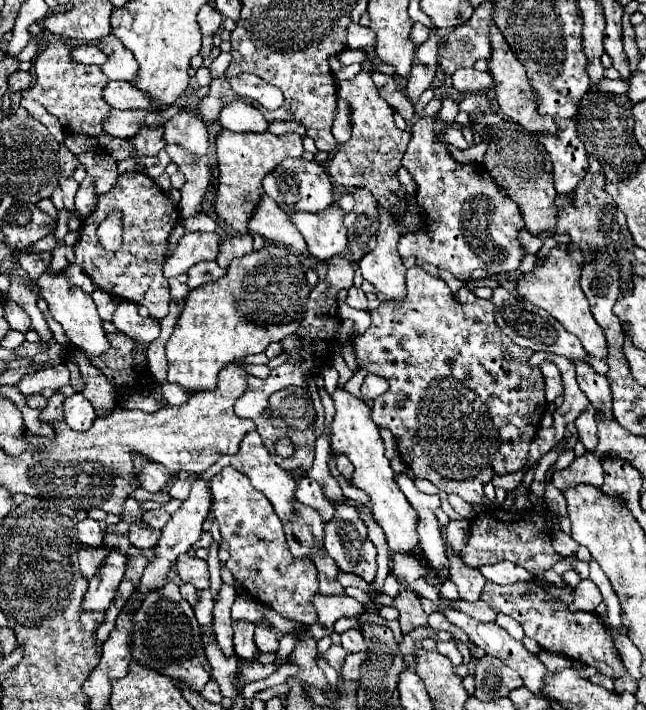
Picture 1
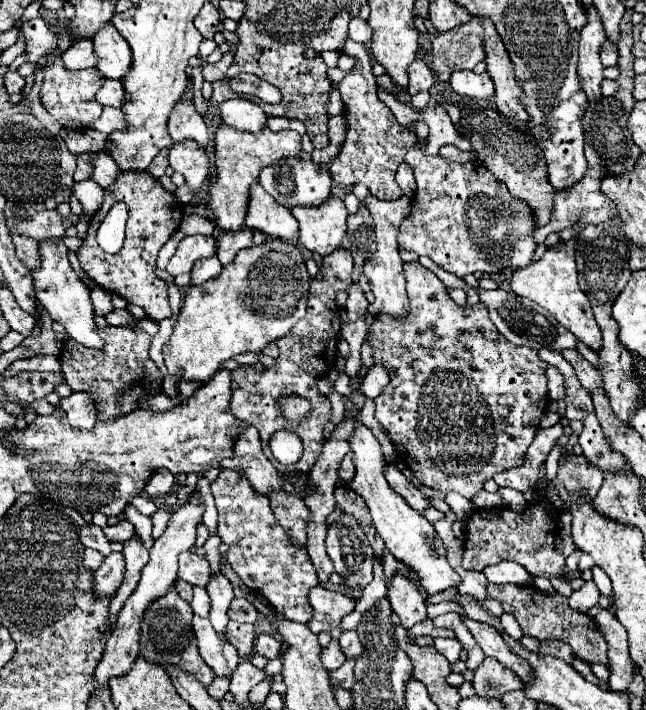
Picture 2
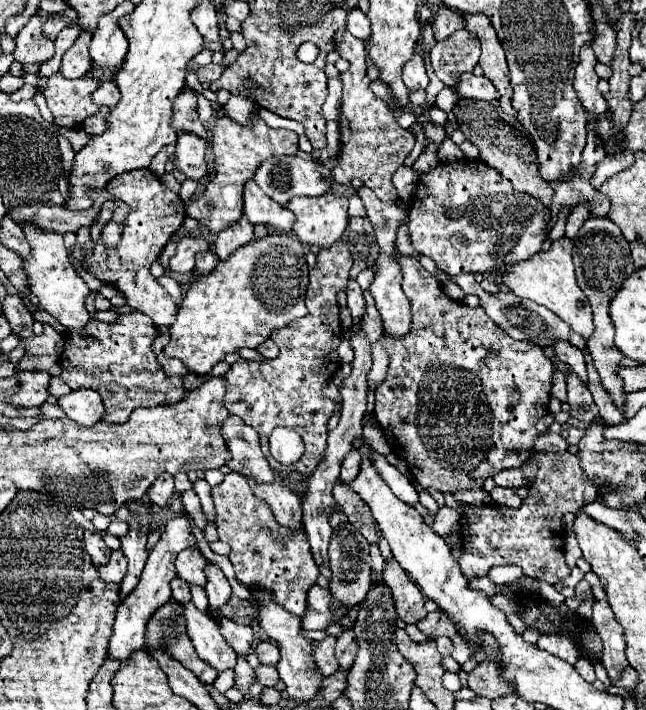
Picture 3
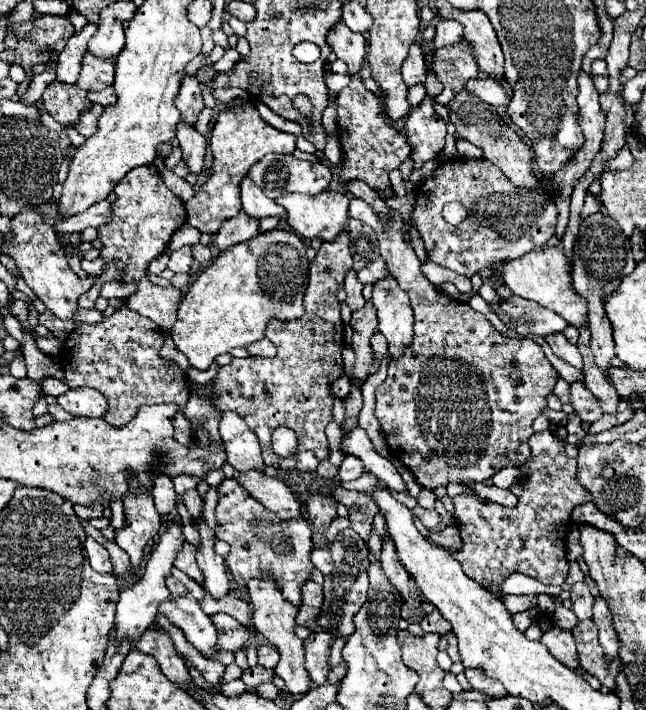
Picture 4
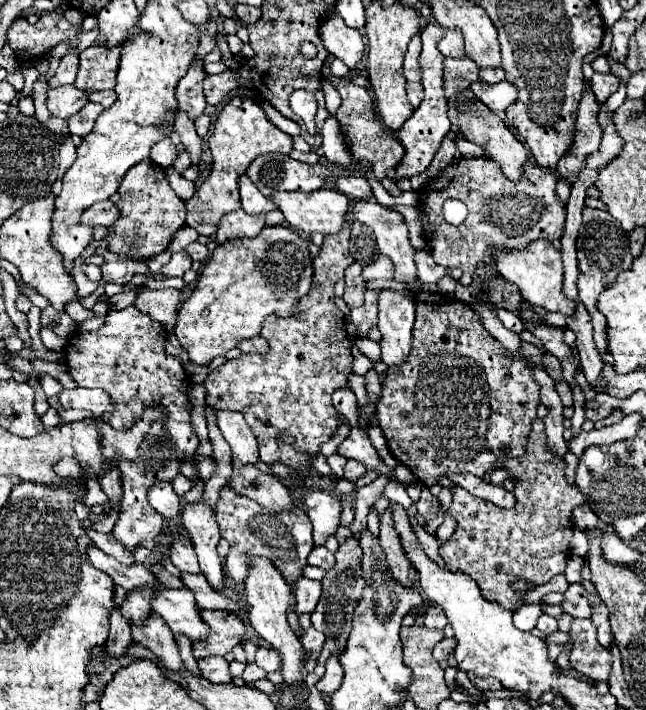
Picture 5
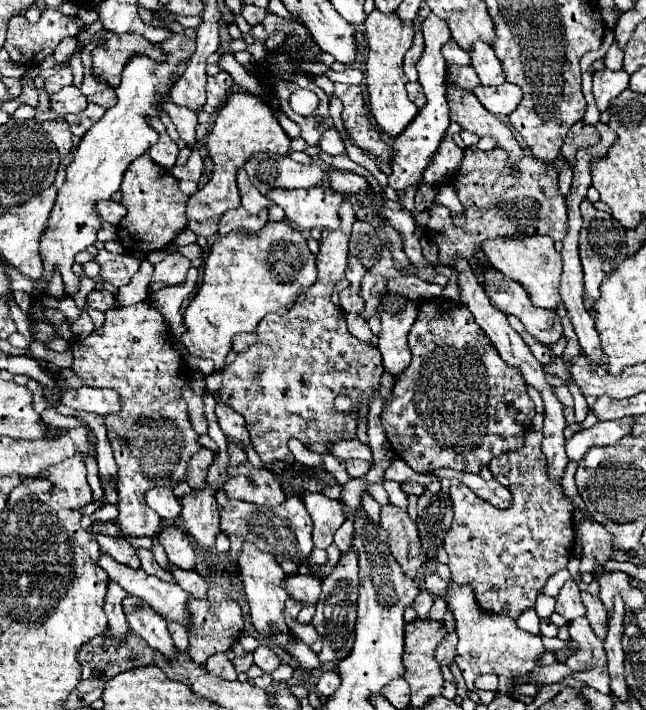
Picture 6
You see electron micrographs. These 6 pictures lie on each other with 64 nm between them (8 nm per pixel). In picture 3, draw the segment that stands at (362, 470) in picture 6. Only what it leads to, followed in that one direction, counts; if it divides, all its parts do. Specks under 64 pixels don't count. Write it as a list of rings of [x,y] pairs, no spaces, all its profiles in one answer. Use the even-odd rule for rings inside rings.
[[[350,450],[350,452],[344,456],[344,462],[342,462],[340,482],[348,484],[352,478],[356,478],[356,472],[360,472],[360,452],[358,452],[358,450]]]

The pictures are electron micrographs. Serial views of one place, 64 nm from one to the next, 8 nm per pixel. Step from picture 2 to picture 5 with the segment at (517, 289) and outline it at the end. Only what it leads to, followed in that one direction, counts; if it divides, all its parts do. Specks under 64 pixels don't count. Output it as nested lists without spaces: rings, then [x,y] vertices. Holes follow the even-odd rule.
[[[536,240],[520,252],[504,252],[504,254],[500,248],[494,248],[492,258],[496,262],[498,272],[506,280],[512,280],[520,288],[520,294],[524,296],[526,302],[536,304],[536,306],[550,310],[550,312],[562,312],[566,316],[574,314],[576,304],[562,294],[562,278],[564,278],[562,276],[562,258],[560,258],[560,250],[556,250],[552,246],[552,242]]]

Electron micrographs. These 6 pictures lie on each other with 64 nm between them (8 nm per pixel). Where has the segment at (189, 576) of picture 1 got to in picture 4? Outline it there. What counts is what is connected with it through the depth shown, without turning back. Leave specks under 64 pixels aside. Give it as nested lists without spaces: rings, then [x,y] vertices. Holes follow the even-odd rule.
[[[184,542],[182,544],[182,550],[178,552],[176,560],[174,560],[174,566],[182,572],[186,572],[194,582],[204,582],[204,576],[196,564],[196,546]]]

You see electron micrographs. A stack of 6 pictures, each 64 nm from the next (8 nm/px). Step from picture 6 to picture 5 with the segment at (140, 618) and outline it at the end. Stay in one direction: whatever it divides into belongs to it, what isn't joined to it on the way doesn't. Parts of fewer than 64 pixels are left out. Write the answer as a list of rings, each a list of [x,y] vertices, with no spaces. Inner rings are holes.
[[[152,612],[152,616],[148,616],[148,624],[144,624],[144,628],[132,628],[132,640],[140,642],[148,650],[152,650],[168,670],[182,668],[180,650],[174,642],[172,630],[154,612]]]

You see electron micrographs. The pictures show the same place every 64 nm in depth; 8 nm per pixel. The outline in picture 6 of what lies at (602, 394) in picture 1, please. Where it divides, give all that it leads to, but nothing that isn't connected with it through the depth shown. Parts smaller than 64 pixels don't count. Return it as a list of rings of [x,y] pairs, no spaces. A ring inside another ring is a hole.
[[[484,268],[482,278],[484,292],[488,292],[492,306],[504,314],[514,314],[524,324],[524,330],[530,336],[544,344],[558,342],[562,338],[562,324],[556,312],[536,308],[532,300],[528,300],[528,292],[524,292],[522,284],[516,284],[516,280],[508,280],[494,268]]]

